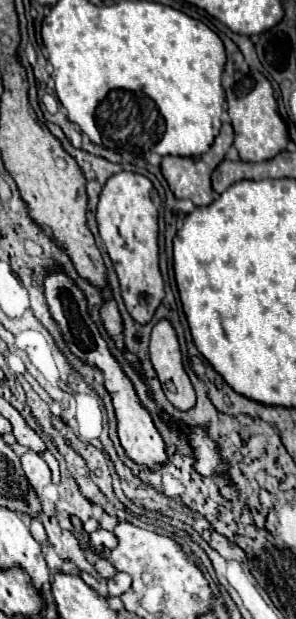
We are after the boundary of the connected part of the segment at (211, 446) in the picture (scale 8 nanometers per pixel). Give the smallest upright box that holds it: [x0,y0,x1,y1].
[190,428,226,476]

